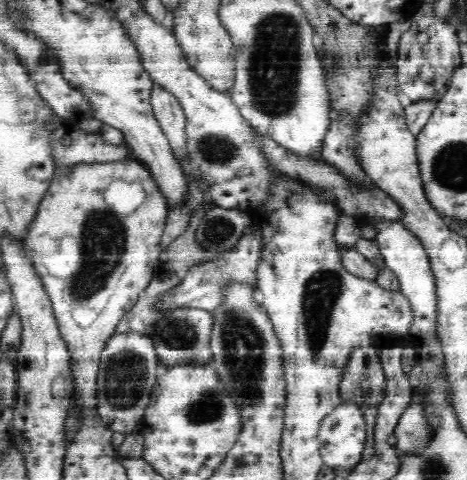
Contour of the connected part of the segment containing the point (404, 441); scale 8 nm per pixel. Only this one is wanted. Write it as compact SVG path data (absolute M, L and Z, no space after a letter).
M411 403L410 409L401 415L397 429L394 431L398 455L420 448L432 436L430 429L424 425L420 411L419 406Z

